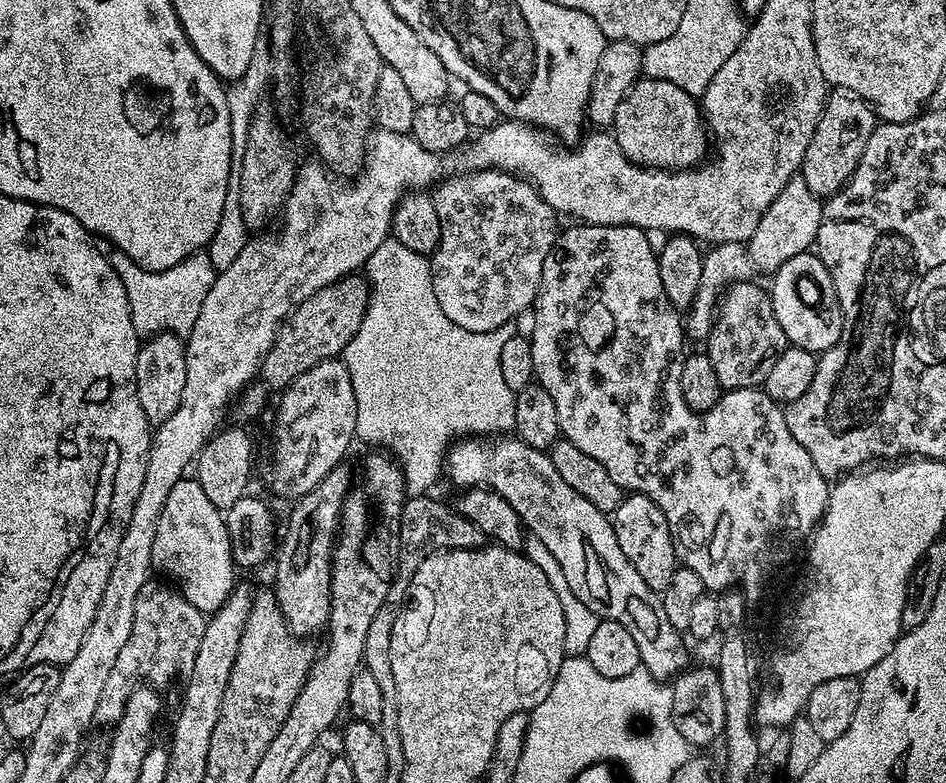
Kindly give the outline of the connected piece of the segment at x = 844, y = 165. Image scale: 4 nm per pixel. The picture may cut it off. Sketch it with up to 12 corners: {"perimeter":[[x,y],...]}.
{"perimeter":[[862,97],[824,101],[799,179],[821,198],[840,192],[874,134]]}

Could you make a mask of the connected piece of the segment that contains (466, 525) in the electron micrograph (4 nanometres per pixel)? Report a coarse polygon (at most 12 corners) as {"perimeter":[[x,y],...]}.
{"perimeter":[[412,494],[400,519],[401,569],[432,552],[483,548],[474,522],[432,494]]}

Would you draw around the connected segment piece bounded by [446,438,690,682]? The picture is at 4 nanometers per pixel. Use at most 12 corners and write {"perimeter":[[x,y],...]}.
{"perimeter":[[464,438],[446,476],[487,485],[558,558],[574,595],[622,622],[654,679],[685,637],[611,519],[518,438]]}

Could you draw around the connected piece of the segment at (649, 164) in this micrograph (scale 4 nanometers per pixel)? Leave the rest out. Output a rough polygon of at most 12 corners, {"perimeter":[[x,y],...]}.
{"perimeter":[[637,80],[610,131],[643,168],[695,168],[710,152],[697,97]]}

